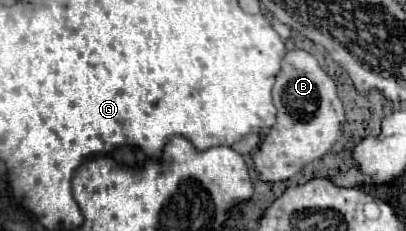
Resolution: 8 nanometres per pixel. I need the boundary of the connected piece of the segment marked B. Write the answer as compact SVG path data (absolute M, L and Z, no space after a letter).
M290 49L282 57L282 67L280 67L280 73L276 75L276 83L272 87L272 101L274 101L274 107L278 109L276 123L270 129L270 133L264 137L264 141L260 143L260 147L254 155L254 171L258 175L258 179L264 183L286 181L292 175L296 175L304 165L326 155L332 149L332 145L340 139L342 125L344 125L344 107L342 107L342 101L338 99L336 83L320 67L316 57L302 49Z

